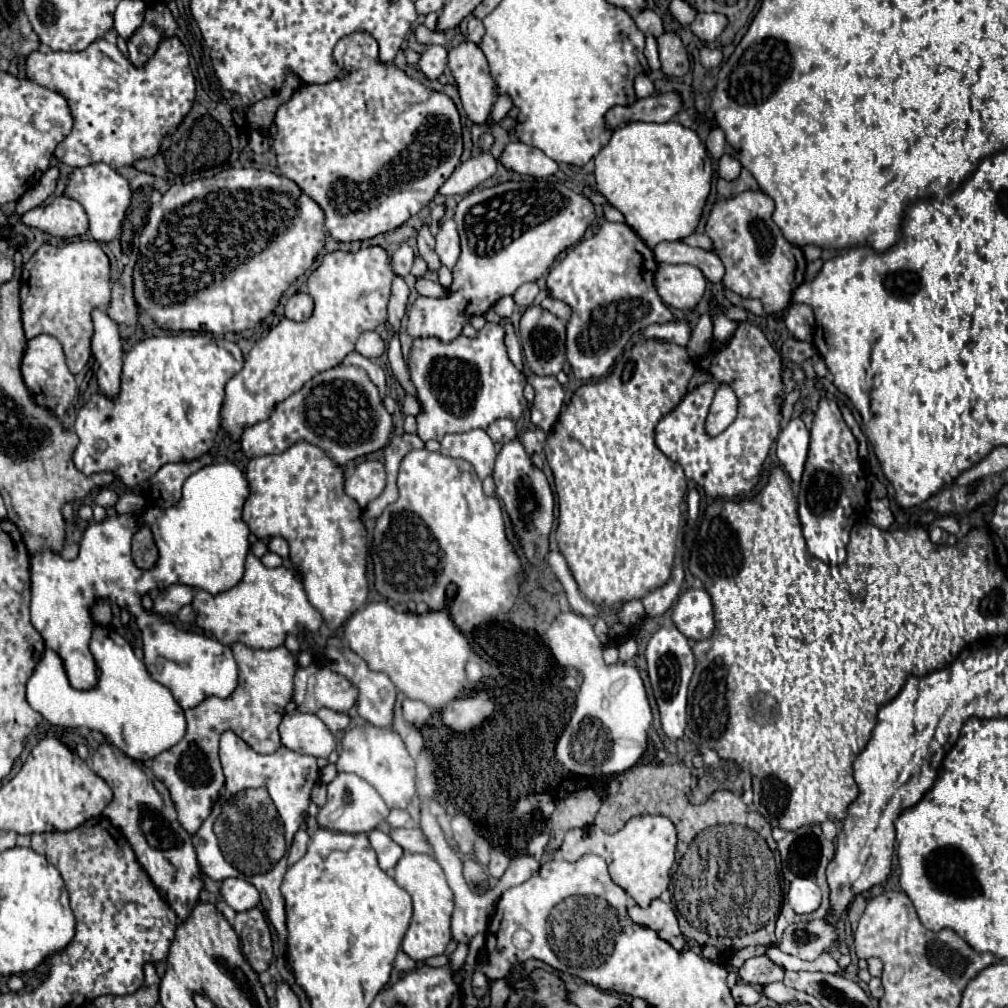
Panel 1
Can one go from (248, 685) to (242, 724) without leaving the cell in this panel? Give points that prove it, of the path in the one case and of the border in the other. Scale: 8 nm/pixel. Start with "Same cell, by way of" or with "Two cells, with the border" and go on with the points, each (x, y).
Same cell, by way of (240, 708), (245, 721)

